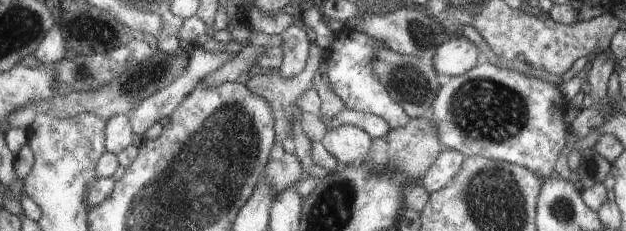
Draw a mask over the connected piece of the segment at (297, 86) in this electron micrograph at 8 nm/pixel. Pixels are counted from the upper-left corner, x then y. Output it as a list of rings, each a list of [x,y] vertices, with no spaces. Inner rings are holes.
[[[310,43],[308,47],[308,61],[304,65],[304,69],[296,77],[292,79],[282,79],[280,73],[276,68],[263,71],[254,71],[249,73],[249,80],[246,83],[250,88],[250,93],[254,93],[258,97],[262,97],[270,111],[272,111],[272,123],[274,124],[274,143],[273,145],[283,145],[285,148],[290,149],[290,141],[288,141],[288,135],[290,135],[290,105],[295,102],[295,99],[306,87],[312,85],[313,77],[316,75],[318,70],[318,65],[320,61],[324,58],[324,49]]]

